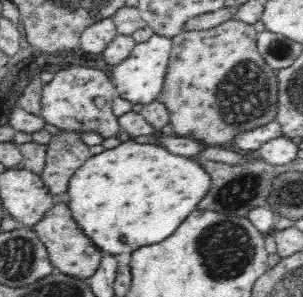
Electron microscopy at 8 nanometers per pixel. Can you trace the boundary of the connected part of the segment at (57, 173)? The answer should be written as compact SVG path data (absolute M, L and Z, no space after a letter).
M62 131L48 144L48 154L41 179L55 198L66 193L69 180L90 158L89 147L81 141L80 132Z

